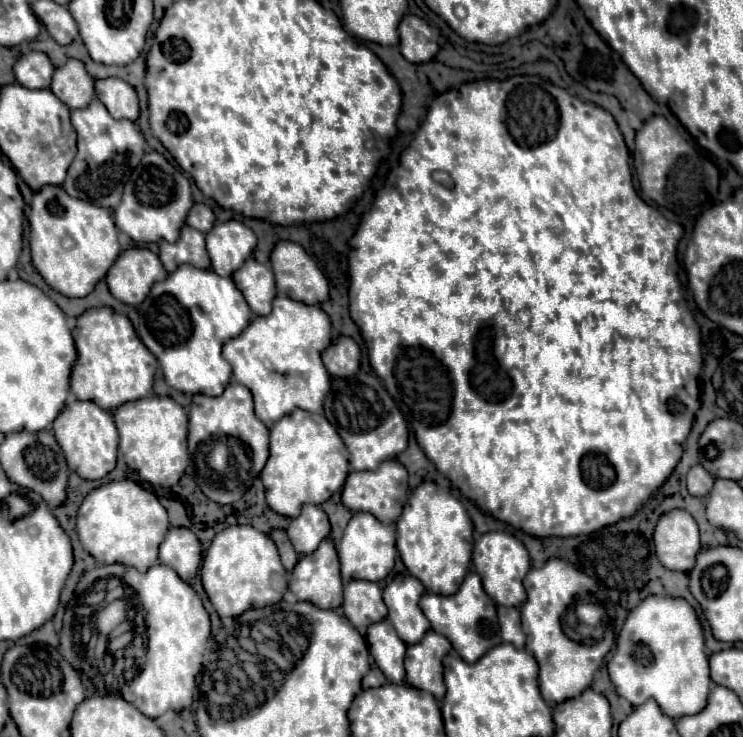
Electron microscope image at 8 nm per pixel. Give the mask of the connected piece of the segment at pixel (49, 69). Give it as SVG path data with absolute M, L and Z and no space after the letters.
M29 52L15 64L15 78L25 88L49 88L55 66L43 52Z

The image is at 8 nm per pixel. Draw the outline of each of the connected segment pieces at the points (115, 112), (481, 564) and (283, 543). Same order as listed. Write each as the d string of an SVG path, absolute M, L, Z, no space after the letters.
M105 78L95 82L97 98L105 104L109 114L115 120L133 120L139 118L139 98L131 84L119 78Z
M487 532L483 534L473 548L473 568L483 580L485 592L493 596L493 600L501 606L515 606L519 608L525 602L525 588L523 588L523 578L531 568L527 548L523 546L521 540L507 532Z
M273 530L269 536L271 536L271 540L275 542L275 546L277 546L279 554L281 554L283 566L285 566L285 568L291 572L291 570L295 568L297 560L299 560L299 554L297 554L297 552L295 552L295 548L291 546L291 542L289 542L287 534L285 534L283 530Z

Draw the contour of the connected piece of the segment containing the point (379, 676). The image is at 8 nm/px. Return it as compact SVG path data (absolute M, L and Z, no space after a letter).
M371 666L371 670L369 670L369 674L363 678L363 688L373 688L373 686L381 686L381 684L385 684L387 680L385 680L385 676L383 676L383 672L377 668L377 666Z

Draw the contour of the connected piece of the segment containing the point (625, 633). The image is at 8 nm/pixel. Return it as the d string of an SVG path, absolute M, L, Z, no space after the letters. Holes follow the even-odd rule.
M647 596L633 608L619 632L615 652L609 660L609 676L615 692L631 706L641 706L653 698L669 718L681 718L701 712L709 694L709 658L705 654L705 636L695 610L685 598ZM645 642L653 652L653 664L643 666L633 660L633 646Z

